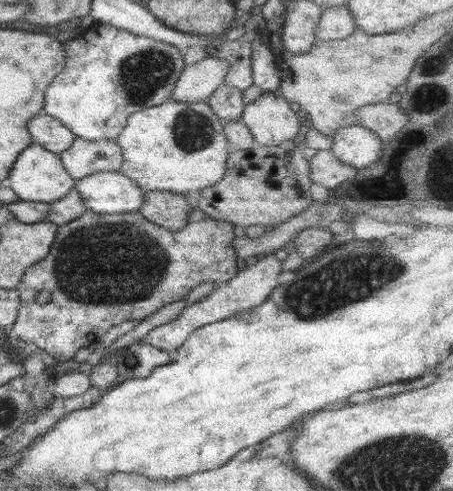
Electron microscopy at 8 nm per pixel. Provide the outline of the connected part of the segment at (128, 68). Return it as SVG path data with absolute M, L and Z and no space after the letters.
M92 23L72 41L63 43L66 51L66 67L58 73L46 89L46 114L58 119L75 137L85 141L115 140L127 124L127 117L148 107L164 103L174 84L182 75L185 63L182 53L162 41L150 39L113 25Z

